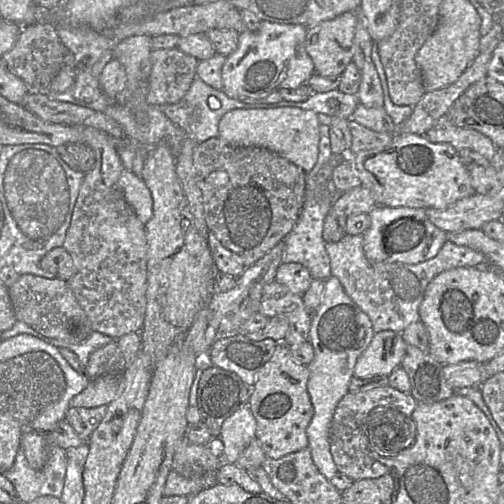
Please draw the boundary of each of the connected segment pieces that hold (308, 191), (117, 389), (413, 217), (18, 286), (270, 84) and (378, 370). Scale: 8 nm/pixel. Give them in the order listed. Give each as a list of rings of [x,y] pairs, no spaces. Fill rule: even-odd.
[[[320,124],[319,153],[315,166],[306,173],[304,203],[297,222],[292,231],[283,239],[285,248],[281,263],[296,262],[305,266],[313,279],[327,280],[331,274],[330,258],[326,251],[326,242],[323,238],[324,220],[333,206],[335,195],[330,194],[327,186],[319,187],[317,175],[332,155],[329,127]]]
[[[104,375],[90,379],[88,386],[70,401],[70,407],[92,408],[109,405],[125,388],[123,375]]]
[[[376,205],[368,215],[371,224],[362,235],[363,250],[371,262],[418,264],[435,257],[448,241],[449,233],[436,227],[422,208]]]
[[[22,274],[8,288],[8,292],[16,319],[24,322],[47,338],[80,344],[94,332],[91,321],[77,302],[65,280]]]
[[[261,21],[256,31],[241,33],[238,48],[226,57],[222,67],[222,91],[232,99],[262,99],[281,88],[307,84],[315,73],[314,63],[305,48],[307,29],[299,24]]]
[[[392,330],[377,332],[367,349],[358,358],[354,376],[363,379],[376,375],[389,376],[401,366],[405,345],[402,333]]]

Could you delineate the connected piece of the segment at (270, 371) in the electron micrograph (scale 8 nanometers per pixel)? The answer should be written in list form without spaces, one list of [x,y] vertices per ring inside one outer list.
[[[278,342],[271,359],[258,374],[251,387],[248,405],[256,419],[256,439],[264,453],[279,459],[309,446],[307,428],[314,416],[314,407],[307,386],[309,368],[295,360],[285,342]]]

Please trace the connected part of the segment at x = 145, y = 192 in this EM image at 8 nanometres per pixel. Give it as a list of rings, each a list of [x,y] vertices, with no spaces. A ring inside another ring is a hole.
[[[124,168],[117,184],[138,219],[146,224],[153,215],[153,200],[145,182],[131,170]]]

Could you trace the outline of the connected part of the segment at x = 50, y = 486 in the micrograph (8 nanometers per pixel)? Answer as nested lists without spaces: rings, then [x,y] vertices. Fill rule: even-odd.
[[[59,446],[50,448],[49,458],[42,470],[32,469],[20,447],[13,466],[3,471],[14,485],[21,503],[30,502],[40,496],[61,499],[67,471],[67,453]]]

